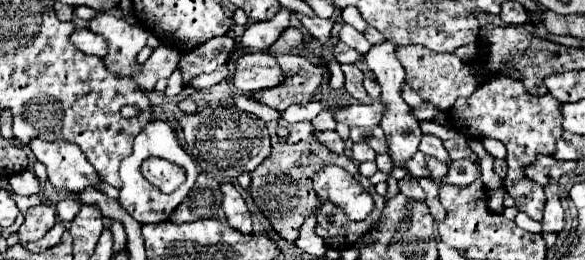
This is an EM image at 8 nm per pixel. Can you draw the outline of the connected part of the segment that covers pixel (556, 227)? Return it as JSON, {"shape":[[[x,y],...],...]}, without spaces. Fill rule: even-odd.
{"shape":[[[557,182],[547,184],[545,186],[545,194],[547,194],[547,204],[545,204],[545,212],[543,212],[543,232],[555,232],[559,234],[565,226],[565,218],[563,218],[563,208],[557,196]]]}

